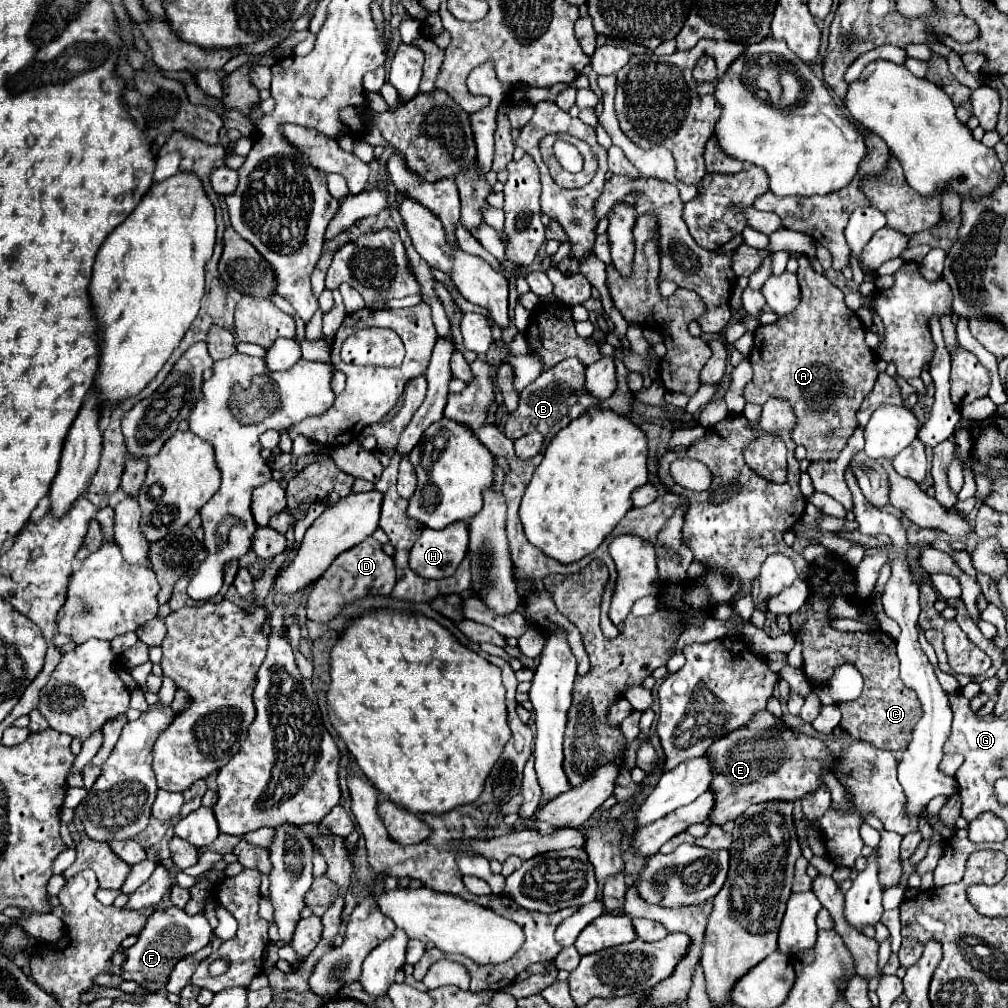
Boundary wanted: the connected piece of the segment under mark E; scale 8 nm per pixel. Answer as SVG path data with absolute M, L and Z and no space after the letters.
M768 710L754 714L750 726L742 726L718 738L708 754L714 774L710 784L710 790L714 790L714 810L710 810L708 822L718 826L736 820L752 804L766 800L800 800L824 784L822 776L826 770L836 774L840 762L840 756L832 754L820 738L792 732Z

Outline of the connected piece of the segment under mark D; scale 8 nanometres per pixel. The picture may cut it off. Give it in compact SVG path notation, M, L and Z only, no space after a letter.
M364 538L358 546L342 552L330 568L314 582L314 590L310 592L308 598L308 618L314 622L328 622L332 620L342 606L354 602L360 596L366 596L366 592L372 588L378 594L390 594L396 584L396 570L394 570L394 560L382 552L382 546L378 540Z

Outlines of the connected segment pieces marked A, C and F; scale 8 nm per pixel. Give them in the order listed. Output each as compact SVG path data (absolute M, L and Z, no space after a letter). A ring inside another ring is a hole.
M800 256L800 258L798 258L798 264L800 264L800 268L798 268L798 282L800 282L800 292L802 292L800 304L798 304L798 308L796 308L792 314L780 316L774 324L758 326L758 328L756 328L756 332L754 332L754 346L752 346L752 352L750 352L750 356L748 356L748 360L750 360L750 364L752 364L752 370L754 370L754 376L752 376L752 380L746 384L744 396L746 396L747 401L760 405L763 405L770 396L788 400L790 406L792 406L792 410L794 410L794 414L796 414L796 424L794 424L792 434L790 434L792 440L794 440L796 444L802 444L802 446L808 450L808 460L810 460L810 462L814 462L814 460L834 460L834 458L838 458L838 454L844 450L844 446L846 446L848 438L852 436L852 432L858 428L856 408L862 404L864 396L874 388L874 382L876 382L876 378L878 378L878 368L876 368L878 358L876 358L876 354L866 346L866 342L864 342L864 324L862 324L860 318L844 304L844 294L842 294L836 286L832 286L822 274L816 274L816 272L812 270L812 266L810 266L810 262L808 262L806 256Z
M830 556L827 564L814 567L807 579L810 598L802 606L802 610L790 616L792 630L796 632L796 636L802 638L804 676L812 684L826 684L832 676L830 672L834 672L838 664L842 664L844 660L854 664L864 678L864 690L860 698L856 698L854 702L838 704L842 712L840 728L846 730L852 738L870 742L872 746L880 750L898 752L898 750L904 750L911 741L914 726L918 718L922 716L922 706L914 690L906 688L898 676L898 656L894 650L894 638L890 634L880 632L880 630L874 630L868 634L840 632L830 626L834 618L828 614L828 610L832 606L832 600L838 594L837 587L840 582L838 562L841 561L832 561ZM820 622L828 622L828 624L820 624Z
M176 906L158 908L150 914L144 930L138 936L138 942L124 950L126 960L122 964L120 978L126 982L136 982L142 992L144 990L154 992L154 994L164 992L174 966L182 958L204 948L210 942L210 936L212 936L212 928L202 914L190 916L182 908L176 908Z

